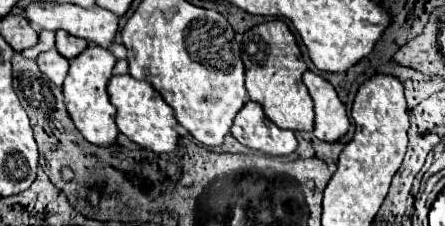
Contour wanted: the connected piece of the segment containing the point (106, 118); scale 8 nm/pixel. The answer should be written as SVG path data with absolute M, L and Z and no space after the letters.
M89 45L87 51L83 51L79 57L71 59L69 73L63 83L63 95L65 95L65 107L67 113L73 119L73 125L79 129L79 133L93 145L109 147L117 141L119 129L115 123L115 107L109 101L107 95L107 81L111 79L111 71L115 67L115 57L109 49L103 49L99 45Z

